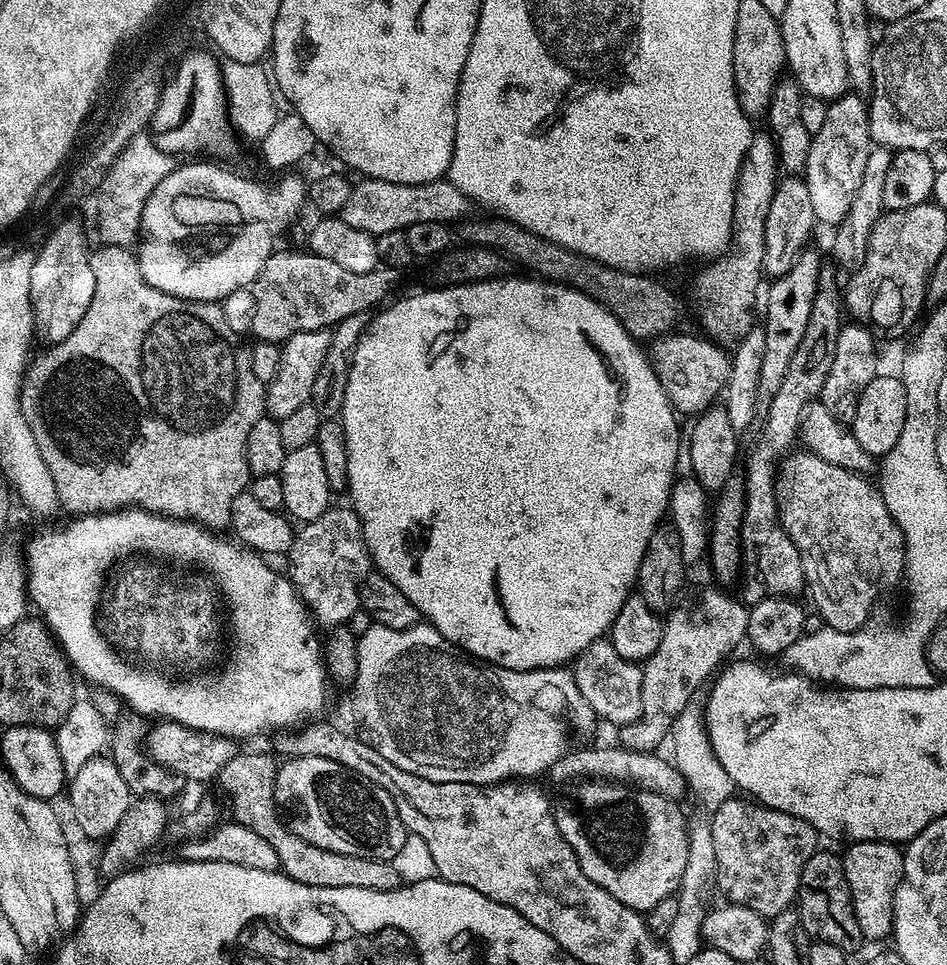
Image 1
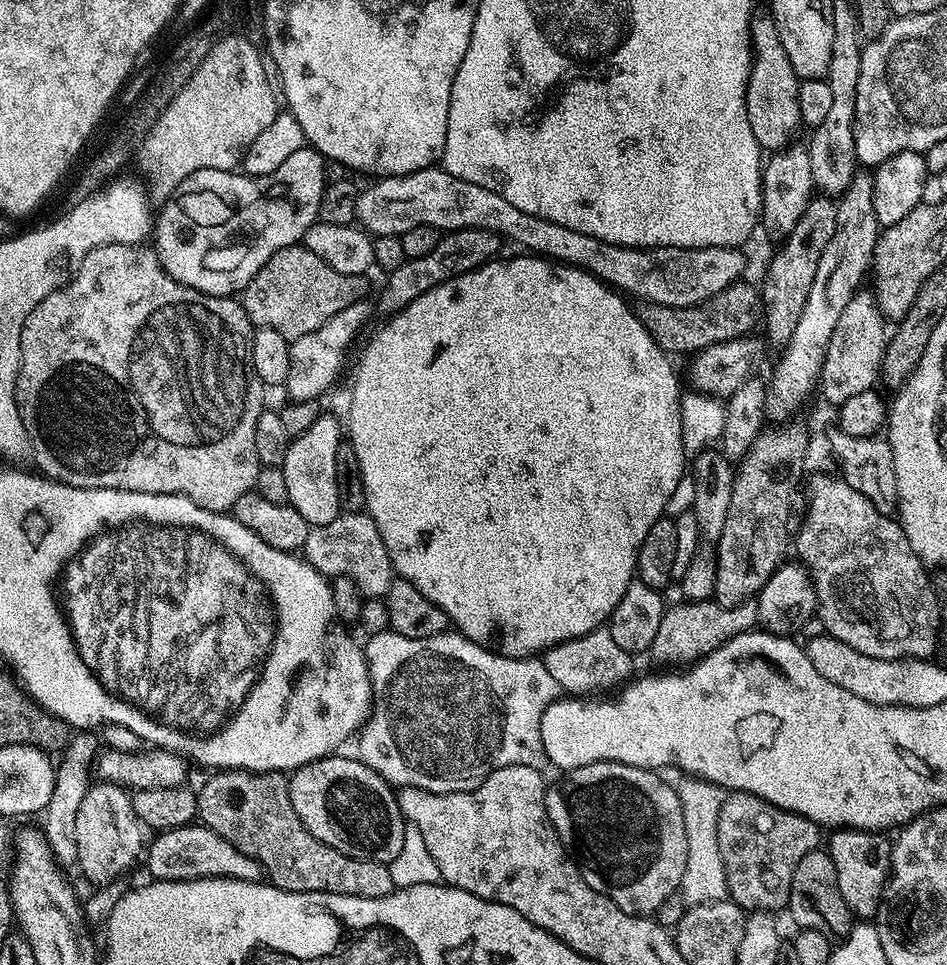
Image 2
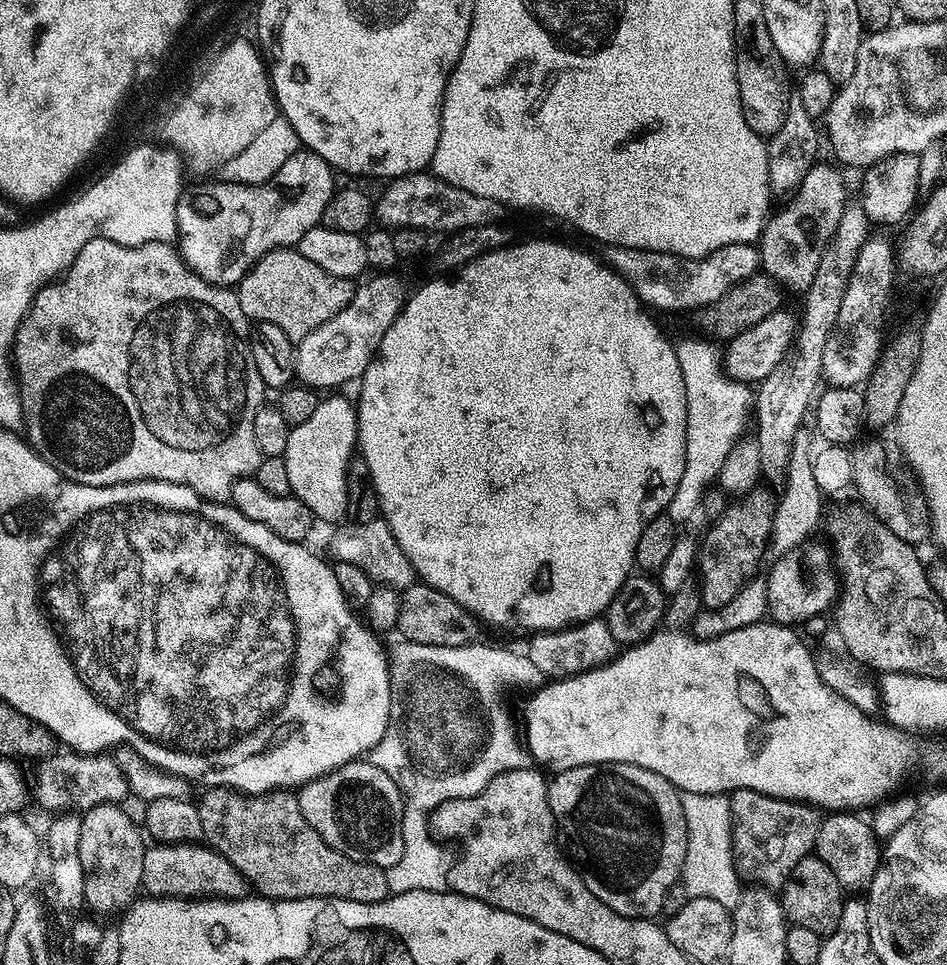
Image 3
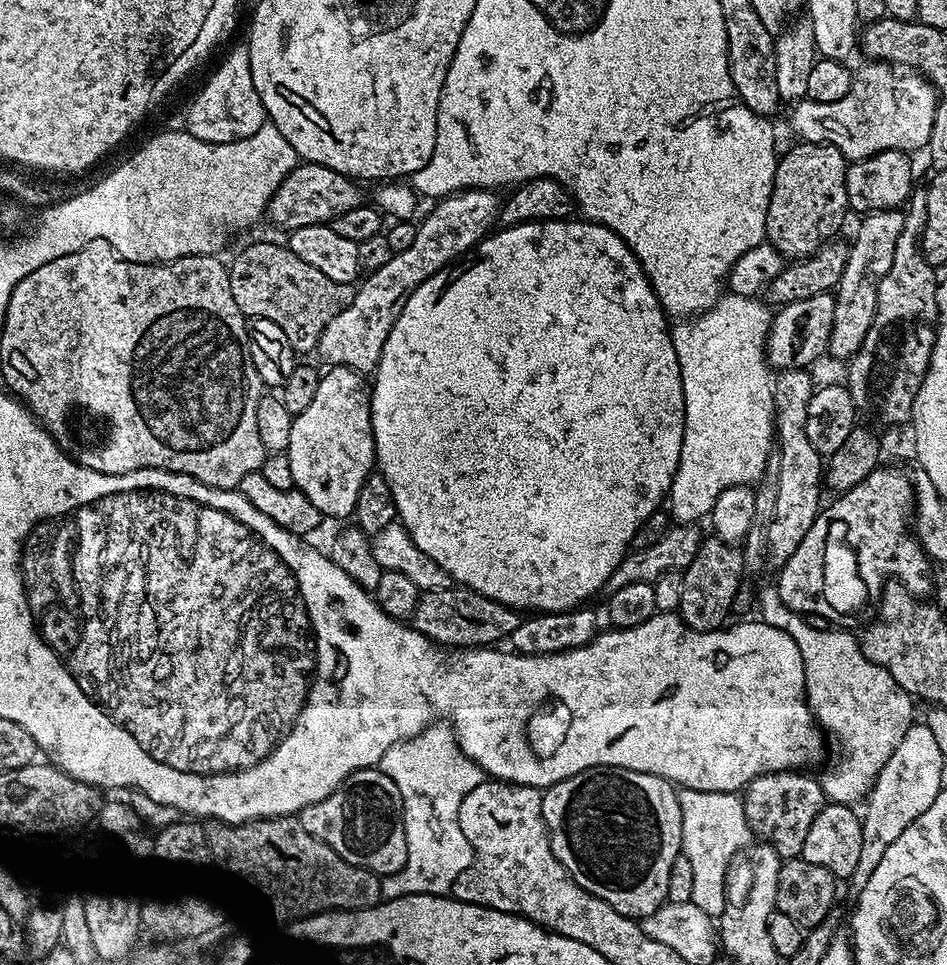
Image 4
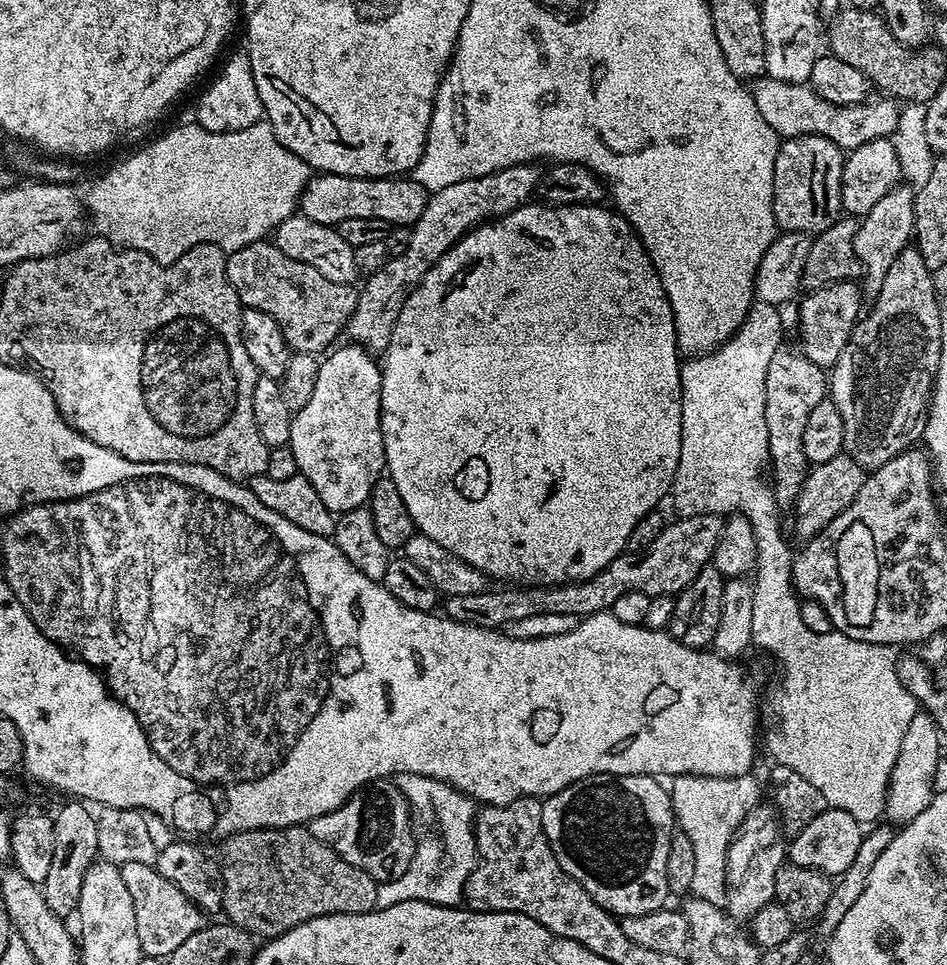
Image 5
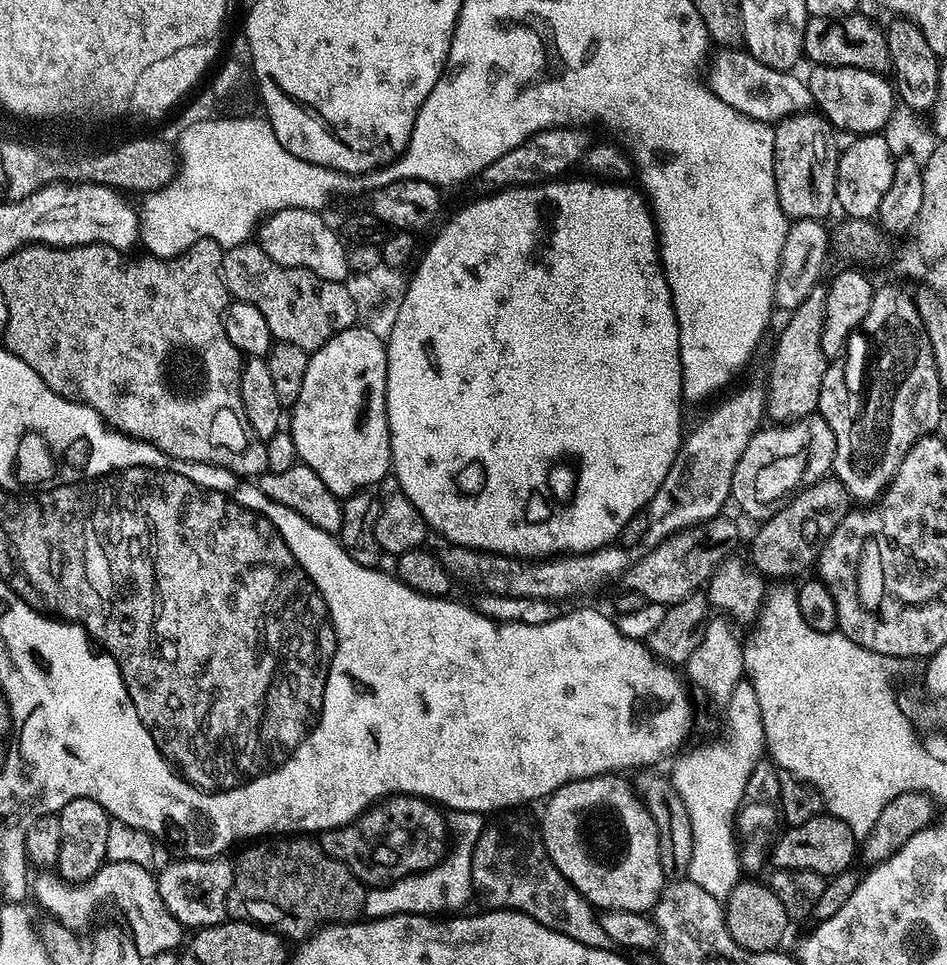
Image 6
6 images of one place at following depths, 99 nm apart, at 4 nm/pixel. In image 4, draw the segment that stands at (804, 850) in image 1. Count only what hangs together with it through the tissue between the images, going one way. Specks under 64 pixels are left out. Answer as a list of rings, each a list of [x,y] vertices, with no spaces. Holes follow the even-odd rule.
[[[793,770],[756,776],[742,792],[746,822],[753,837],[768,844],[781,858],[799,857],[802,842],[806,842],[811,824],[814,823],[814,818],[818,818],[826,803],[819,779],[815,775],[804,775],[808,774]]]

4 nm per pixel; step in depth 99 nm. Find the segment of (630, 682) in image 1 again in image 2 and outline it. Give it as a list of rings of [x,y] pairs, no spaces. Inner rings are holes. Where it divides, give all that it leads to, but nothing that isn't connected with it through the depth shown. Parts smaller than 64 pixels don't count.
[[[606,626],[595,628],[578,638],[568,639],[556,644],[543,653],[546,670],[558,682],[561,691],[572,696],[598,694],[600,690],[615,689],[631,677],[633,655],[622,650],[618,642],[611,637]]]

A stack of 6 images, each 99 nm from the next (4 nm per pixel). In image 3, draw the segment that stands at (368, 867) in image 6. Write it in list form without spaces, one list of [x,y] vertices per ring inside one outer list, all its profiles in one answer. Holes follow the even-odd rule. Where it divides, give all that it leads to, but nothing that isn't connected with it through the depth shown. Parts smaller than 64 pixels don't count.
[[[371,759],[352,760],[310,781],[299,789],[298,799],[302,818],[334,850],[354,858],[354,862],[370,862],[385,870],[392,868],[406,850],[404,812],[406,801],[394,778],[382,774]]]

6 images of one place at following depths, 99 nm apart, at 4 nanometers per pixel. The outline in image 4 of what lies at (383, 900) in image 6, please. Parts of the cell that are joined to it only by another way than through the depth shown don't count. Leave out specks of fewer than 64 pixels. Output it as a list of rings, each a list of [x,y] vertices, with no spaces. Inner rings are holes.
[[[429,726],[417,736],[401,738],[379,762],[380,771],[398,786],[404,799],[404,829],[408,835],[408,865],[393,876],[383,877],[380,895],[384,900],[403,896],[451,893],[458,874],[471,866],[474,859],[472,844],[458,822],[462,798],[486,778],[486,773],[460,749],[451,727]],[[432,820],[436,828],[432,828]]]

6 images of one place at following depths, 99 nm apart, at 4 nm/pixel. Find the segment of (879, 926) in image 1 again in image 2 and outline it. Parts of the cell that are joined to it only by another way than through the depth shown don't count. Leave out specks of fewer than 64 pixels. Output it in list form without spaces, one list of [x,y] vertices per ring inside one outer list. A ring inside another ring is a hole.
[[[837,828],[827,837],[826,851],[834,862],[834,874],[838,874],[838,890],[842,890],[842,898],[846,898],[846,906],[856,918],[875,917],[880,908],[880,901],[884,894],[884,886],[888,883],[892,871],[892,846],[893,841],[887,840],[884,832],[867,832],[857,828]]]

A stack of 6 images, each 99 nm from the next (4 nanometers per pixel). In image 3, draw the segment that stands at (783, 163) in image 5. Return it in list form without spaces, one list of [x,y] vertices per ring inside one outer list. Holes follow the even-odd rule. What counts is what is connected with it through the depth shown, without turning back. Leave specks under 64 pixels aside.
[[[817,162],[804,175],[780,209],[769,215],[760,233],[760,267],[789,289],[807,290],[814,281],[823,252],[838,229],[844,208],[849,207],[848,188],[839,167]]]

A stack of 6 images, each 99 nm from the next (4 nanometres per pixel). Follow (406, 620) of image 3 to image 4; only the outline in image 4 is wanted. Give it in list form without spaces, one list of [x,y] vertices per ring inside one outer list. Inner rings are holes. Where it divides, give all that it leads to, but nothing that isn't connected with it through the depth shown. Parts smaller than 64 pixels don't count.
[[[449,586],[446,588],[435,588],[421,595],[418,606],[414,610],[411,623],[426,638],[430,638],[432,643],[437,646],[449,646],[448,644],[457,644],[457,649],[482,648],[485,646],[496,646],[501,642],[507,641],[521,624],[522,616],[519,611],[502,602],[498,602],[492,596],[483,596],[478,594],[474,588],[465,588],[463,586]]]

